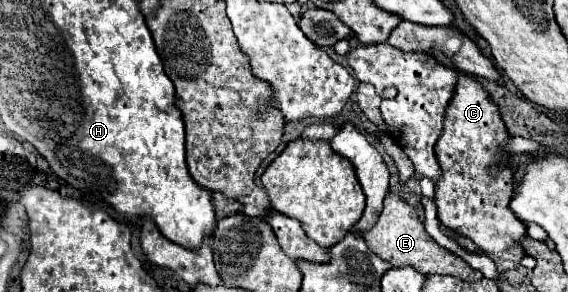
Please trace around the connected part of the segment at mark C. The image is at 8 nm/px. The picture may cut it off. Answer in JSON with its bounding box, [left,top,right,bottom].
[434,74,528,262]

